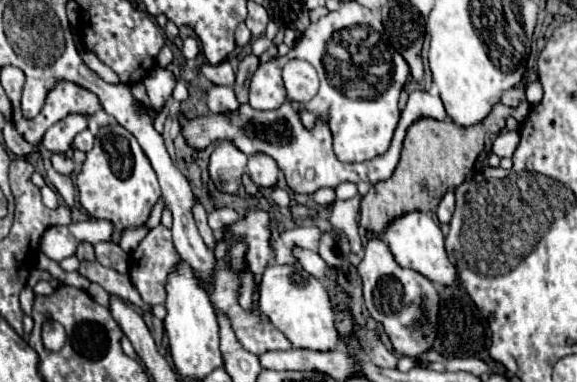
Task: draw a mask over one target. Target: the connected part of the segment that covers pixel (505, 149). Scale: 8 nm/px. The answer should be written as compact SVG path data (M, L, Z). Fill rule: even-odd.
M502 130L492 144L492 152L500 158L504 158L504 156L512 158L514 150L518 148L518 142L520 142L520 134L516 130Z

